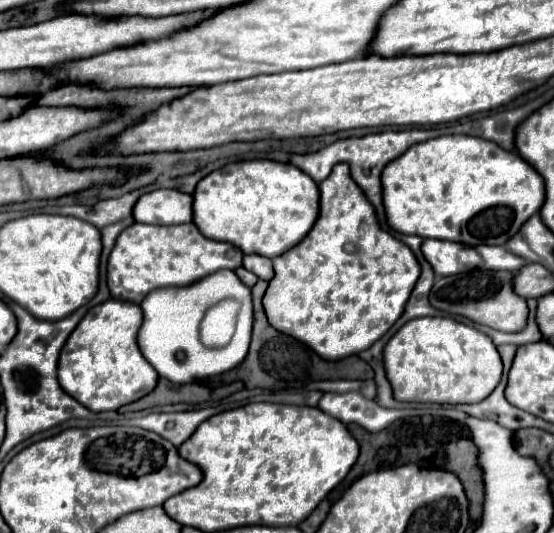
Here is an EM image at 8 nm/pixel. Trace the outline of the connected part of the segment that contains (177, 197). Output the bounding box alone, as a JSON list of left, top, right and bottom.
[133,190,193,224]

